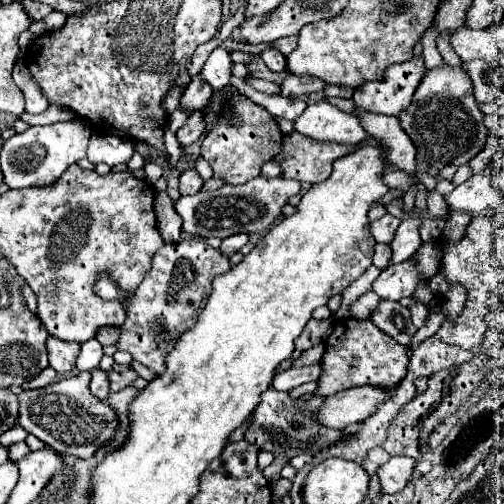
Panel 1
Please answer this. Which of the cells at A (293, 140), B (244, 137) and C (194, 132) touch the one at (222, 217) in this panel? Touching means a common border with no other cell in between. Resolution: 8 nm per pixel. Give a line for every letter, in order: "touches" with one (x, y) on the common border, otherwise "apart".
A: touches (291, 178)
B: touches (243, 182)
C: apart

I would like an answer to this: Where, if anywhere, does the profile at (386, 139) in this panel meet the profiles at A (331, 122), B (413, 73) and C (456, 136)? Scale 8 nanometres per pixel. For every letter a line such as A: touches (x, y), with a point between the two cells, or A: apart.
A: touches (361, 123)
B: touches (380, 113)
C: touches (410, 141)

